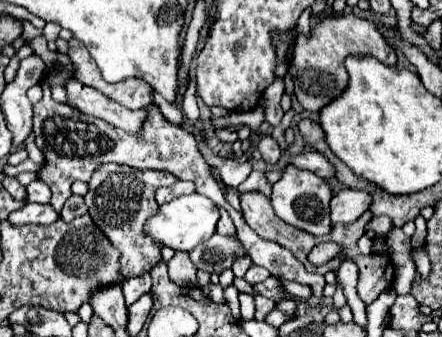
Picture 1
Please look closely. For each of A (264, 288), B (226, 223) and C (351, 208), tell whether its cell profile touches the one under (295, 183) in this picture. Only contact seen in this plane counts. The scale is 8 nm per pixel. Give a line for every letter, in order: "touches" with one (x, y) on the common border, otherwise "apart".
A: apart
B: apart
C: touches (329, 210)

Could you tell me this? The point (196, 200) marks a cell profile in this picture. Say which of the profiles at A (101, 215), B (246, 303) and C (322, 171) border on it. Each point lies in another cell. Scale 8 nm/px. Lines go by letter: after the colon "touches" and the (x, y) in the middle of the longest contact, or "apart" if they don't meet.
A: touches (147, 231)
B: apart
C: apart

